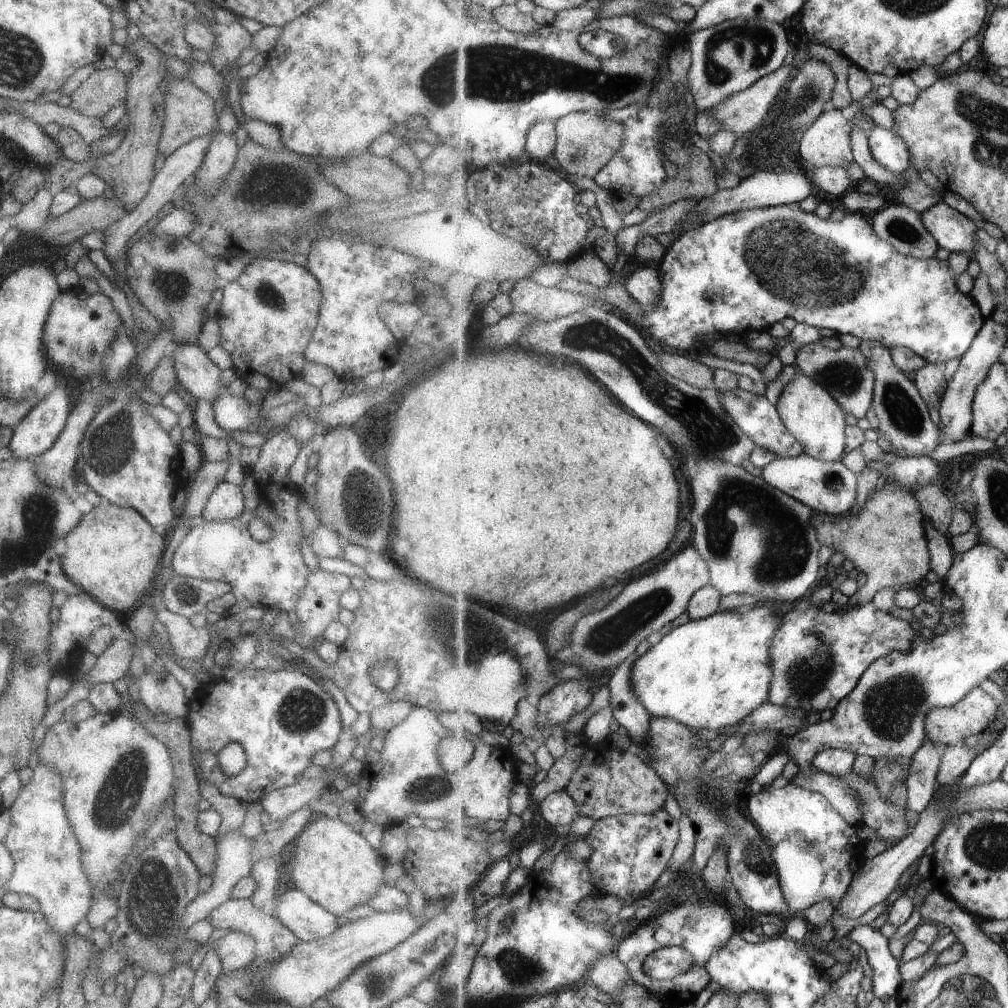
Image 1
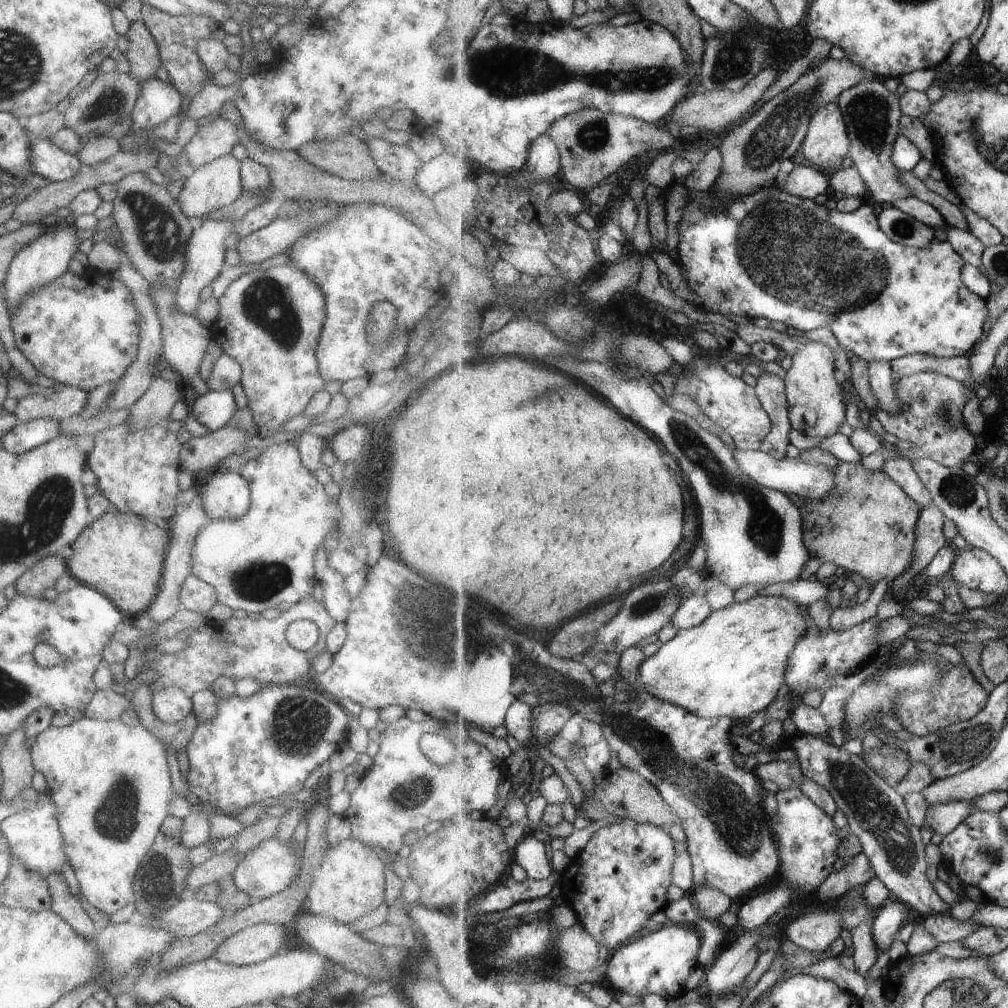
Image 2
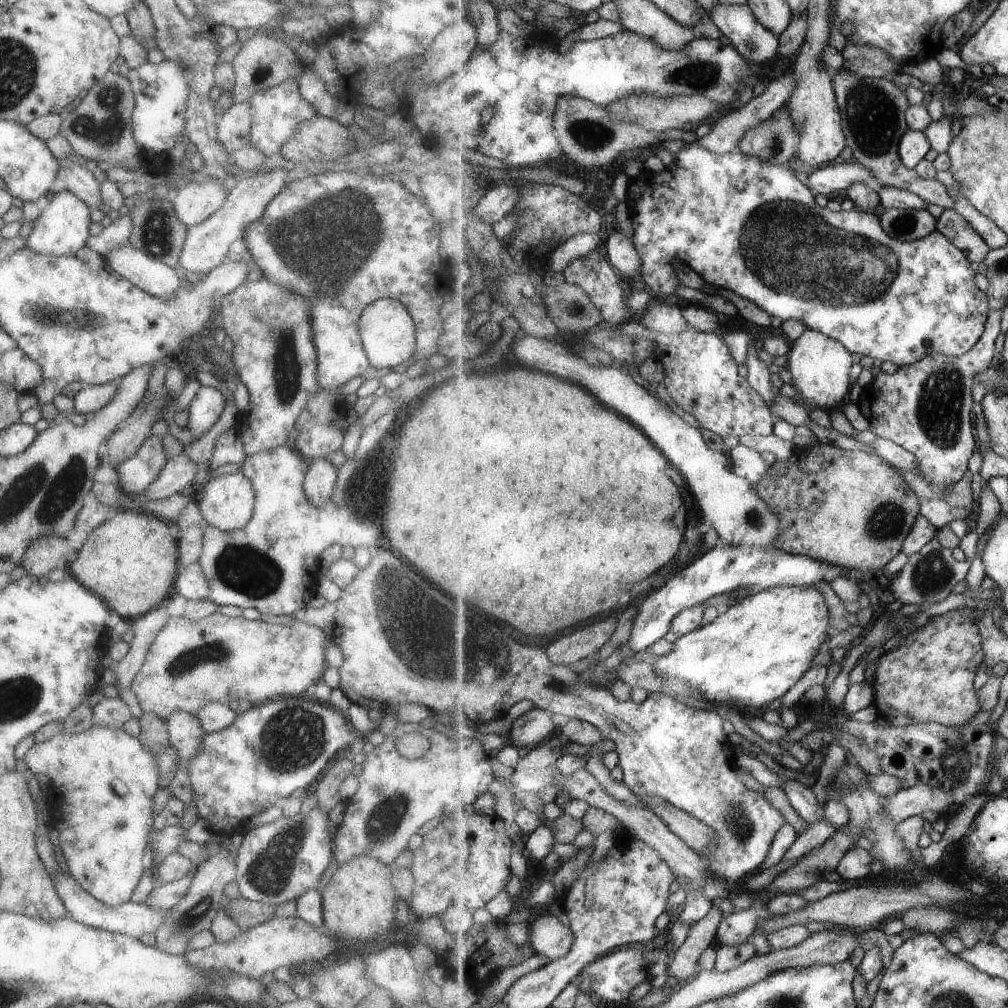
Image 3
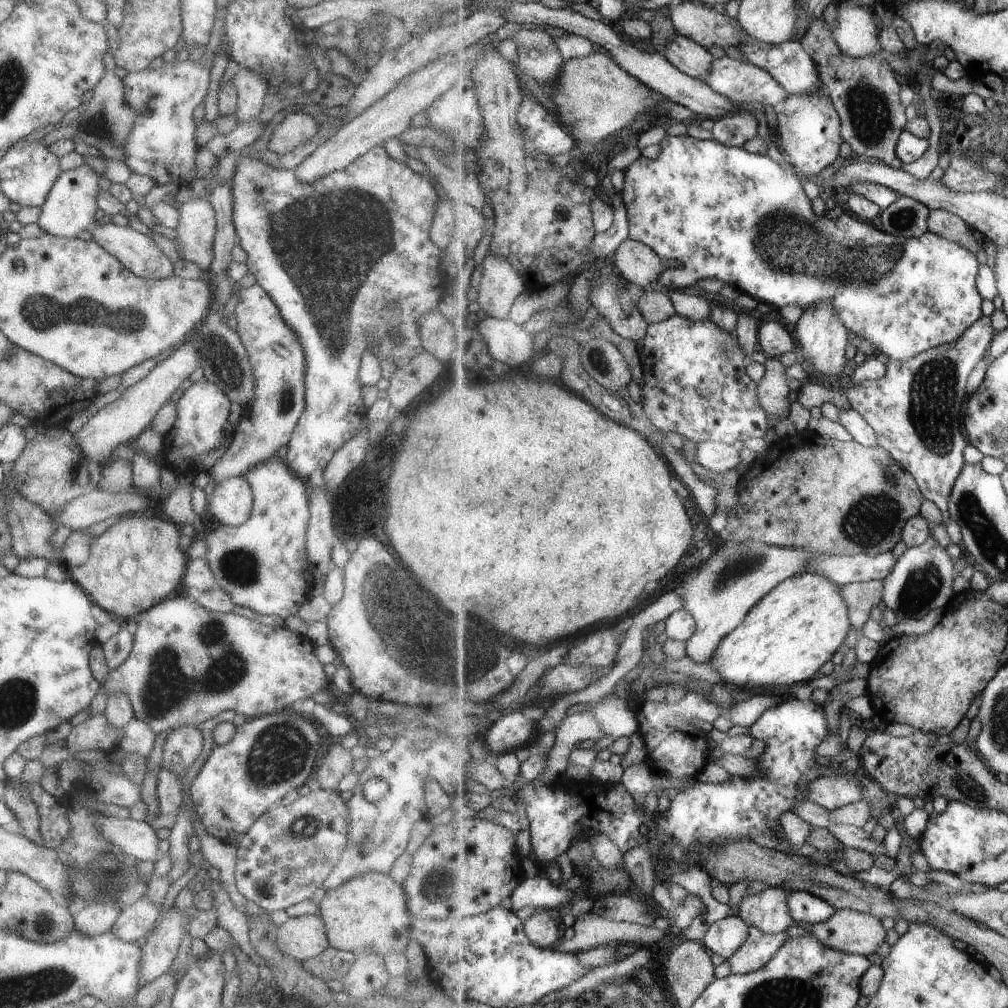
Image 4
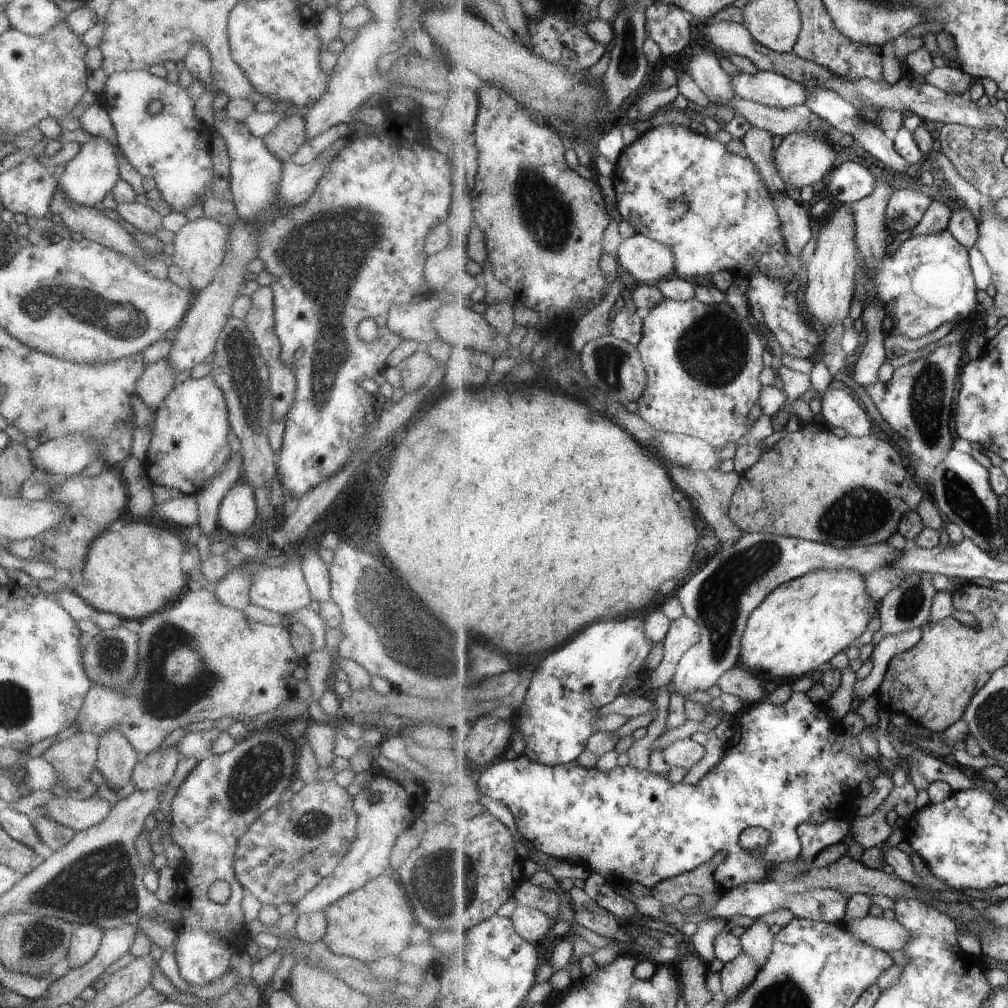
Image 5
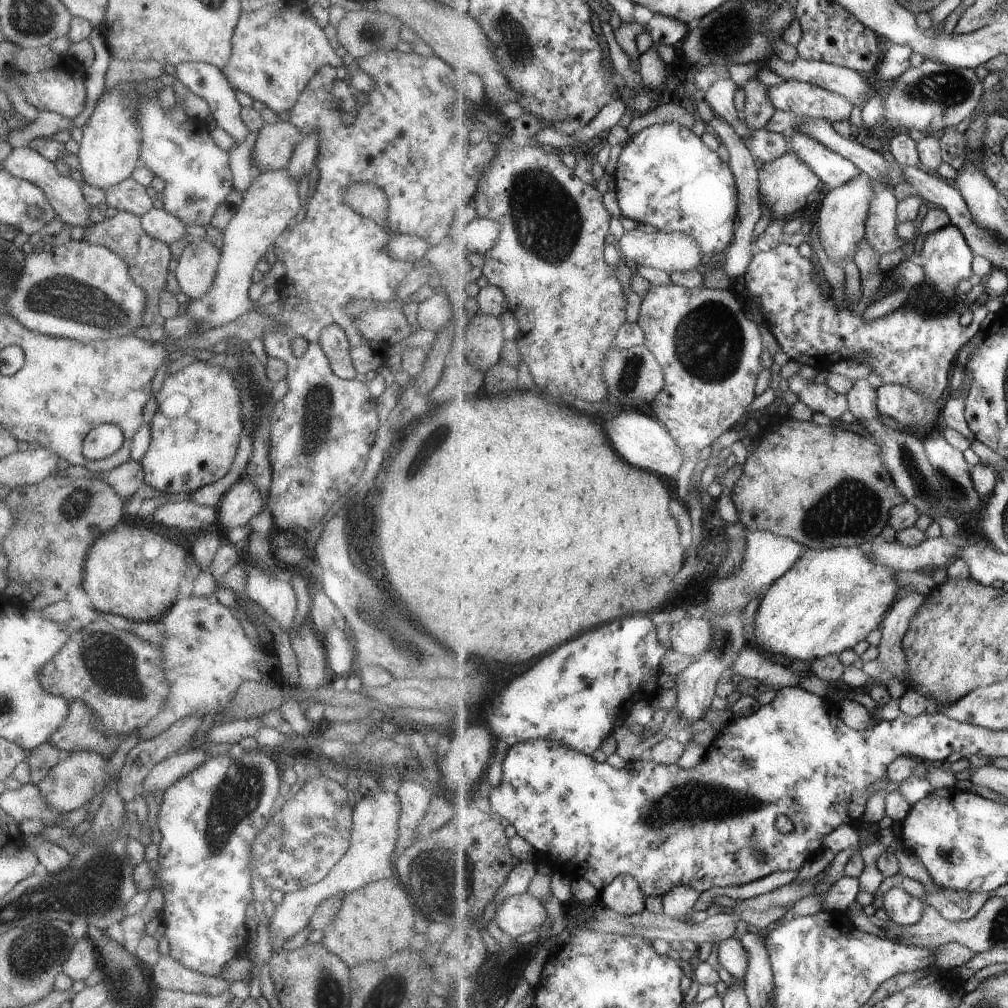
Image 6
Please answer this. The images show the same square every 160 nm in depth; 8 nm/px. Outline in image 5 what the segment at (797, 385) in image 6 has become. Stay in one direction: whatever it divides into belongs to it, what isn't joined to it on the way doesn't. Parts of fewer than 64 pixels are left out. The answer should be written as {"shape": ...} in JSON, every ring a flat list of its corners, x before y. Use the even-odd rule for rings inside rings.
{"shape":[[829,389,821,413,829,426,842,428,848,435,859,438,873,434,872,420,863,404,845,390]]}

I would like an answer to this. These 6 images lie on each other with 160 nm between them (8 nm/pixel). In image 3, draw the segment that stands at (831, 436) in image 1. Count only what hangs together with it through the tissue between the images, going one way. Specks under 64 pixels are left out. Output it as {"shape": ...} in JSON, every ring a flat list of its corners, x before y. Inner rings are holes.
{"shape":[[809,327,791,344,786,366,792,376,792,386,799,396,797,402,801,406,807,406,809,412,819,409,830,413,835,412,834,408,841,408,847,402,852,388,849,372,851,366,856,364,857,356,847,350,843,343]]}

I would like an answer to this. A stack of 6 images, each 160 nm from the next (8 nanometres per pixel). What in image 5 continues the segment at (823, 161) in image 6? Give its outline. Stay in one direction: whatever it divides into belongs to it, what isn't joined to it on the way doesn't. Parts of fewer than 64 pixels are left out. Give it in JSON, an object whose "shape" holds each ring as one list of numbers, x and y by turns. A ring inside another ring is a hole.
{"shape":[[843,162,831,170,828,190,839,203,851,204,877,190,877,178,857,162]]}

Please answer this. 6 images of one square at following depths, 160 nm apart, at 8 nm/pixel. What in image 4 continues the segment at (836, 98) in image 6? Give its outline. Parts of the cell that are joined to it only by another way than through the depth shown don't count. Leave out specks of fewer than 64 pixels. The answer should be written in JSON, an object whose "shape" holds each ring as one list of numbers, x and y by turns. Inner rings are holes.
{"shape":[[727,56,713,59,711,74,707,78,703,78,703,82,707,82,717,94,733,100,735,104,753,102,773,111,780,109,789,97,784,87,767,70,763,70,748,61,734,60]]}

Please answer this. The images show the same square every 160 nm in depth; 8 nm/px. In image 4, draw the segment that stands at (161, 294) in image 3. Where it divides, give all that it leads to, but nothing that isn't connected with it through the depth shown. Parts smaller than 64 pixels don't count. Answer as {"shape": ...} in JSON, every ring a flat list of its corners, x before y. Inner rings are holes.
{"shape":[[91,222,86,230,91,232,90,240,93,240,100,248,103,248,109,256,115,258,133,276,145,278,145,280,163,280,173,275,173,264,147,235,140,234,130,227,115,226,111,222,107,222,107,224]]}

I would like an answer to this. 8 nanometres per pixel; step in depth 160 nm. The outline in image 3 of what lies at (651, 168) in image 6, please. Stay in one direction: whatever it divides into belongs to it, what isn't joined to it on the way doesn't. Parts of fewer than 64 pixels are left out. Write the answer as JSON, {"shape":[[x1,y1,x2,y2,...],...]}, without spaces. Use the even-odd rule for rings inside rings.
{"shape":[[697,142,683,148,677,156,672,168,665,167,657,173,642,171,635,178,630,179,629,191,625,199,631,209,631,227,633,229,632,244,641,256,641,273,648,291,654,297,670,299,679,285,673,273,671,262,679,260,695,273,700,275,708,286,713,286,739,295,749,302,765,310,775,323,787,320,799,320,805,327,819,330,830,338,836,339,844,344,847,350,858,356,867,356,887,361,901,367,913,366,927,358,929,354,945,354,949,356,963,356,980,342,983,336,988,317,990,314,990,303,986,292,982,292,975,284,975,264,969,261,968,255,964,254,951,240,948,240,938,229,926,238,911,242,903,242,897,238,891,238,882,228,880,219,868,211,853,208,848,212,833,212,829,208,821,208,815,202,815,195,806,184,797,180,795,172,785,168,777,162,763,162,759,158,751,158,741,154,739,150,729,154,715,154,701,146]]}

